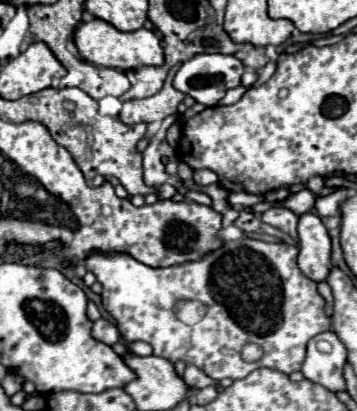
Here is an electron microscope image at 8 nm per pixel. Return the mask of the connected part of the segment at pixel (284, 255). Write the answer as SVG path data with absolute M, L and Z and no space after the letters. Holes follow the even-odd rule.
M241 239L225 241L223 249L217 249L201 261L191 261L167 269L151 269L129 255L105 257L99 253L93 253L85 261L85 267L103 285L101 305L117 321L119 333L125 341L145 341L153 347L153 355L163 357L171 363L183 361L185 365L195 365L211 379L221 381L243 379L255 367L271 367L291 375L293 371L301 369L309 339L331 329L331 319L323 311L325 299L319 295L317 283L305 277L297 267L297 251L297 247L287 243ZM179 299L197 299L205 303L207 315L195 325L181 323L173 311L173 303ZM249 343L257 343L263 349L263 357L255 363L247 363L241 357L243 347Z

